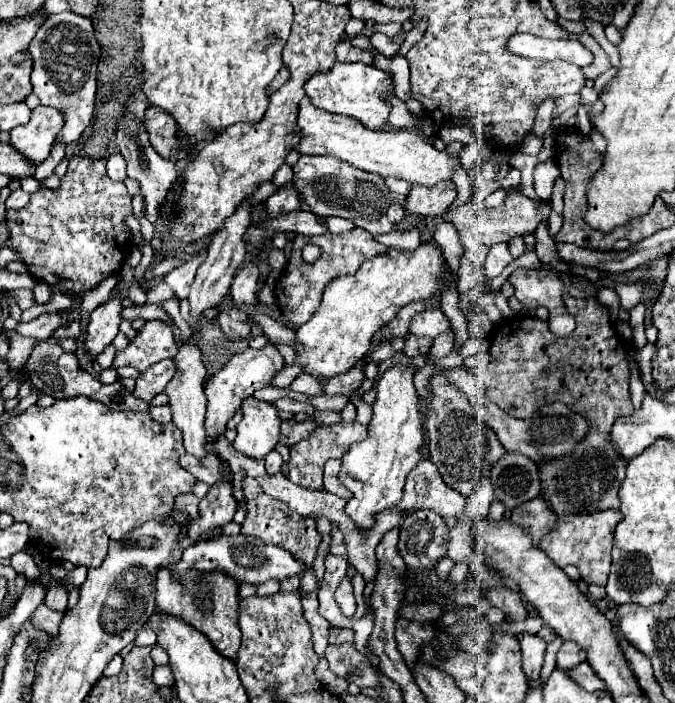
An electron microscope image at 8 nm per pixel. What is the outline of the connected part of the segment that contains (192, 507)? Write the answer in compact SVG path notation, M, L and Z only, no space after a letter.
M184 494L184 496L178 496L174 500L174 508L176 510L182 510L182 512L188 512L192 520L198 518L198 498L194 494Z

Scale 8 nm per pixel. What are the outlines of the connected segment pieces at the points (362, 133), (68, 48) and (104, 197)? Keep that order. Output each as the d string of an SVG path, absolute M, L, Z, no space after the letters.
M304 96L298 106L298 130L300 130L300 142L296 146L298 154L312 154L312 156L334 156L340 162L346 162L354 168L376 172L380 176L394 176L402 178L410 184L422 184L422 186L434 186L438 182L450 180L452 170L460 164L458 158L452 158L446 150L438 152L434 146L424 142L420 134L408 132L408 130L372 130L360 124L354 118L330 114L326 110L320 110L310 104L310 100Z
M72 12L48 16L48 20L36 32L30 44L30 52L34 60L34 94L40 98L40 104L54 106L64 114L64 128L58 132L56 144L70 144L80 138L94 110L96 64L100 58L100 44L94 36L92 20Z
M74 156L70 160L66 176L60 180L58 190L38 188L24 210L6 210L6 226L8 240L4 246L16 250L20 254L26 270L38 280L50 286L52 294L68 294L72 298L82 298L86 292L94 290L102 280L116 274L126 262L130 244L130 226L126 224L126 216L132 214L132 198L122 182L114 182L106 174L104 158L82 158Z

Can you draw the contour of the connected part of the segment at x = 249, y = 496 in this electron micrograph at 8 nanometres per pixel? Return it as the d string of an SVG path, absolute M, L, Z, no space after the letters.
M242 478L242 490L244 490L244 498L246 498L246 518L240 524L240 532L248 534L248 536L258 536L262 538L266 544L276 544L282 546L284 550L292 552L294 558L302 560L306 566L312 566L312 560L316 556L316 548L320 544L320 534L316 530L316 522L312 518L304 518L298 512L292 512L288 508L288 504L274 500L272 496L264 494L260 484L252 478Z

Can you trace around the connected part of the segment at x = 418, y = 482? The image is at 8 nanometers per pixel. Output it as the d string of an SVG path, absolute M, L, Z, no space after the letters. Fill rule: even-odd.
M420 460L420 464L416 464L416 468L406 476L404 496L392 510L434 510L440 516L456 518L462 514L464 504L466 498L444 484L436 466L430 460Z

